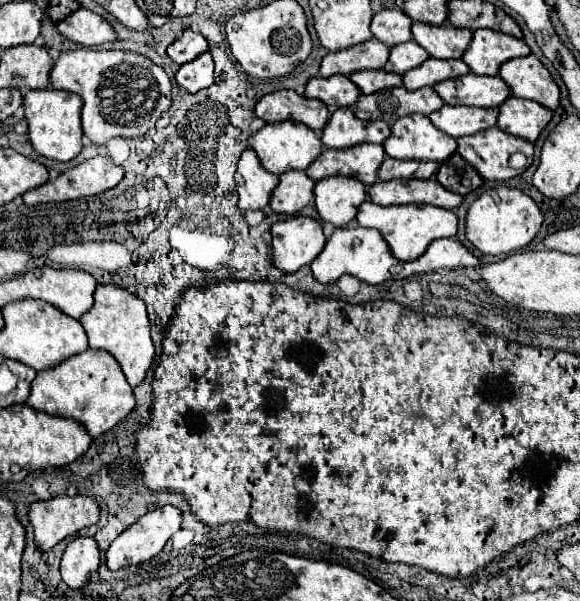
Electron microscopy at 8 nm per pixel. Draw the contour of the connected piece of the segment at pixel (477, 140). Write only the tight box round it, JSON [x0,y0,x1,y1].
[457,126,533,180]

